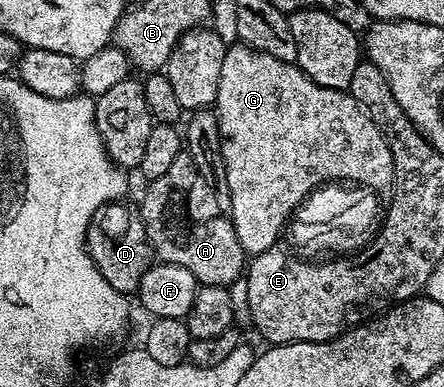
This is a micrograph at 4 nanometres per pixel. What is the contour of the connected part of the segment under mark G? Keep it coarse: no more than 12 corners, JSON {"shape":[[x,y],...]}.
{"shape":[[235,44],[216,113],[247,255],[335,175],[389,181],[345,90]]}

